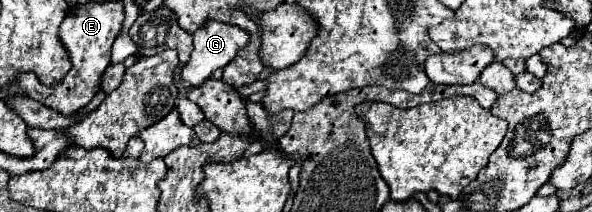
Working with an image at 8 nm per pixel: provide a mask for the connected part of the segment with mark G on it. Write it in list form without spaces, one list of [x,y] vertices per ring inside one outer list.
[[[208,20],[194,32],[194,50],[182,68],[182,80],[190,86],[200,86],[218,68],[232,62],[250,42],[250,34],[240,26]]]

